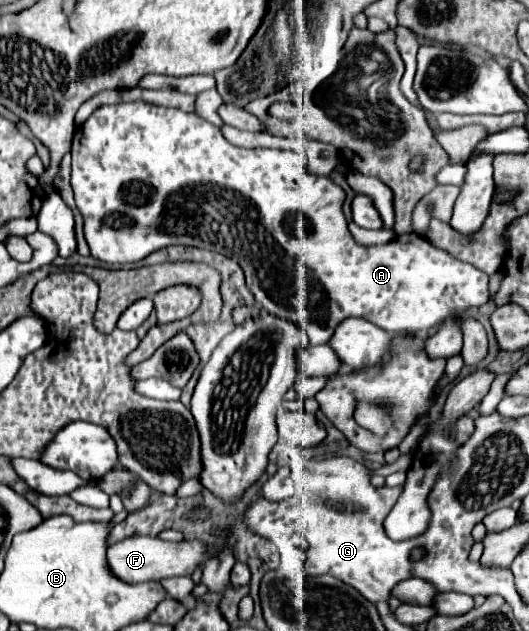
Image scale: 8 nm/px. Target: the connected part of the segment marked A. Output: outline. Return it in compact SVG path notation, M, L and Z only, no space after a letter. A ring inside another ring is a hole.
M144 101L98 107L98 111L94 111L94 115L90 115L90 119L86 119L86 123L82 123L82 127L78 127L74 133L72 189L74 189L76 207L84 215L84 235L90 245L92 257L106 261L106 263L136 263L136 261L148 257L152 251L158 251L158 249L170 247L170 245L190 245L190 247L200 247L200 249L208 249L208 251L218 251L222 255L232 255L238 261L238 265L244 269L246 287L252 291L256 303L260 303L268 313L272 313L276 317L298 323L306 331L310 345L328 343L334 329L348 317L362 317L370 323L376 323L390 335L410 335L412 337L420 331L428 331L430 327L434 327L446 319L458 317L462 311L466 311L470 307L480 307L490 299L486 273L482 273L476 267L472 267L470 263L462 263L462 261L454 259L450 253L430 245L418 233L400 235L386 245L372 245L372 247L358 245L348 231L348 223L346 223L346 217L342 211L346 191L340 185L336 185L330 177L312 175L308 171L308 161L306 161L304 153L282 151L282 149L236 147L226 141L226 137L222 135L222 131L216 125L208 123L206 119L202 119L194 113L186 113L180 109L158 107L158 105L150 105Z

